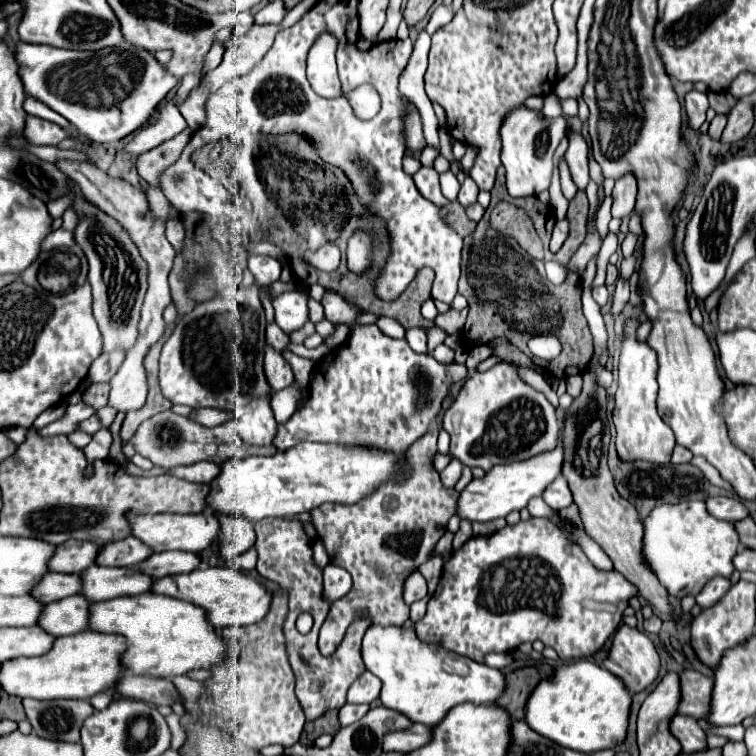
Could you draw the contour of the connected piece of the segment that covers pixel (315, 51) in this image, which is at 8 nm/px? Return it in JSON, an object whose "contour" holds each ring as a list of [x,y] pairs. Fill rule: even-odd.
{"contour":[[[321,34],[308,54],[308,81],[325,98],[342,94],[336,64],[337,40],[331,34]]]}

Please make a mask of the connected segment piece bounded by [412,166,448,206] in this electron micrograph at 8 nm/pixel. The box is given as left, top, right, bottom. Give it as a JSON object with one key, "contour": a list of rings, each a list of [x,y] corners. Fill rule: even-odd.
{"contour":[[[422,166],[412,178],[414,178],[414,184],[420,190],[420,194],[424,194],[424,198],[428,198],[432,204],[436,204],[436,206],[446,206],[448,204],[448,200],[440,192],[438,172],[434,168]]]}

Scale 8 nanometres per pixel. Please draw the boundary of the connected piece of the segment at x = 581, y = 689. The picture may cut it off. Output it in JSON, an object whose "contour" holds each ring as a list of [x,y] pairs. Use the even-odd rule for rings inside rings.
{"contour":[[[576,660],[558,666],[548,680],[536,686],[526,706],[526,724],[564,748],[592,754],[626,740],[630,702],[630,692],[620,678],[588,660]]]}

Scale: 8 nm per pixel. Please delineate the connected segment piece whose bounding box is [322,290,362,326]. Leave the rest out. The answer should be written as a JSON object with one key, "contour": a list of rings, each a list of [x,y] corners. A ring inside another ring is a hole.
{"contour":[[[330,290],[324,294],[322,306],[324,306],[324,314],[326,314],[328,320],[332,320],[332,322],[346,322],[350,326],[354,324],[354,318],[362,314],[356,306],[344,302],[344,298],[340,298],[340,294],[330,292]]]}

